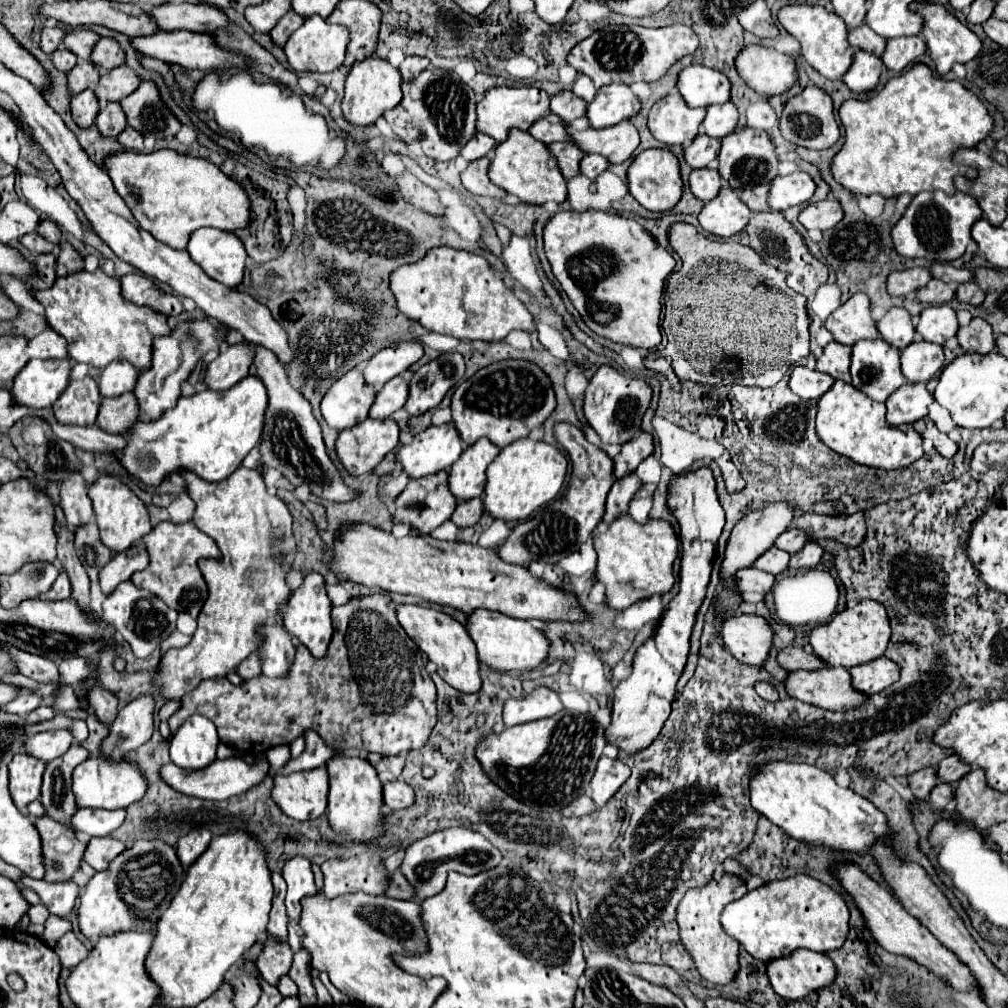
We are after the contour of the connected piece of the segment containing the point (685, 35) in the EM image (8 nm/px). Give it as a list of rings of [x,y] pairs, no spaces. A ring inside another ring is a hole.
[[[672,24],[666,28],[606,26],[590,34],[580,44],[576,44],[568,54],[568,64],[574,66],[578,72],[590,76],[596,88],[612,82],[622,82],[622,84],[654,82],[660,80],[674,62],[678,62],[688,54],[694,54],[696,48],[698,48],[698,36],[690,26],[684,24]]]

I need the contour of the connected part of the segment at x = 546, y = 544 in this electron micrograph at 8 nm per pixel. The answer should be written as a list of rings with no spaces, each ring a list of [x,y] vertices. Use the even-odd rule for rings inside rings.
[[[566,422],[556,424],[554,436],[572,458],[572,478],[568,482],[566,494],[560,500],[556,500],[550,506],[550,510],[542,510],[526,524],[520,522],[512,528],[504,544],[498,548],[498,556],[508,564],[528,566],[534,560],[546,564],[558,564],[568,554],[576,552],[592,536],[594,528],[602,520],[606,494],[616,480],[612,472],[614,470],[612,460],[600,448],[590,444],[584,432],[572,424]]]

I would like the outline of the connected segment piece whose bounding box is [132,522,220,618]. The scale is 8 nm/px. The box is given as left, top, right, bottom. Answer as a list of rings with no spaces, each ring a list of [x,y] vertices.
[[[160,522],[148,536],[142,538],[142,542],[150,554],[150,566],[142,572],[136,572],[132,576],[132,582],[138,588],[144,588],[156,594],[170,608],[178,612],[188,612],[192,618],[198,618],[202,604],[208,596],[206,582],[198,570],[198,560],[200,558],[220,560],[218,546],[204,532],[200,532],[192,522],[186,522],[186,524]]]

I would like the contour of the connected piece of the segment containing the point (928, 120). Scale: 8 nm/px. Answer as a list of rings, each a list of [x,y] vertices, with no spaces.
[[[926,64],[912,66],[906,74],[892,78],[886,88],[870,100],[846,100],[840,108],[840,120],[846,128],[846,142],[832,162],[832,174],[836,182],[856,194],[882,194],[894,198],[898,194],[918,194],[924,190],[942,190],[954,194],[954,176],[960,172],[968,178],[976,178],[976,170],[960,166],[952,160],[958,148],[974,148],[994,128],[994,120],[984,102],[958,80],[944,80],[934,76]]]

